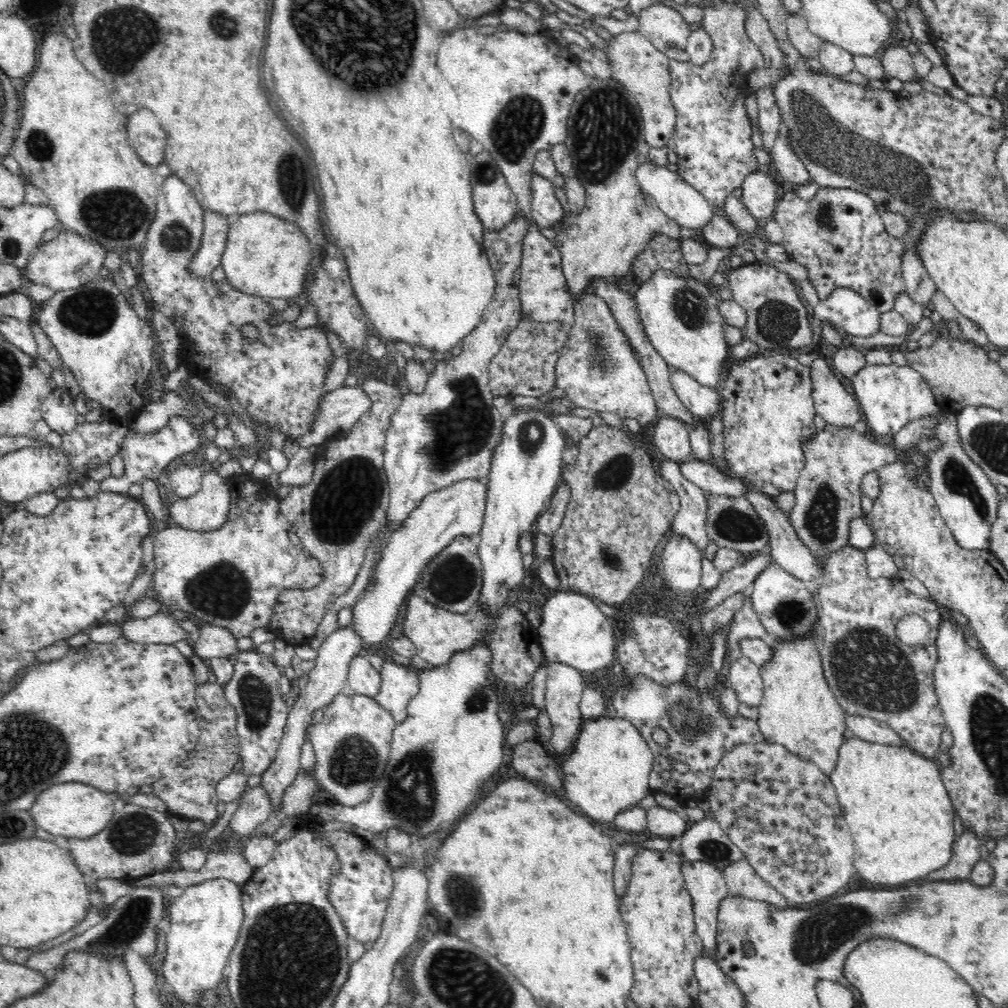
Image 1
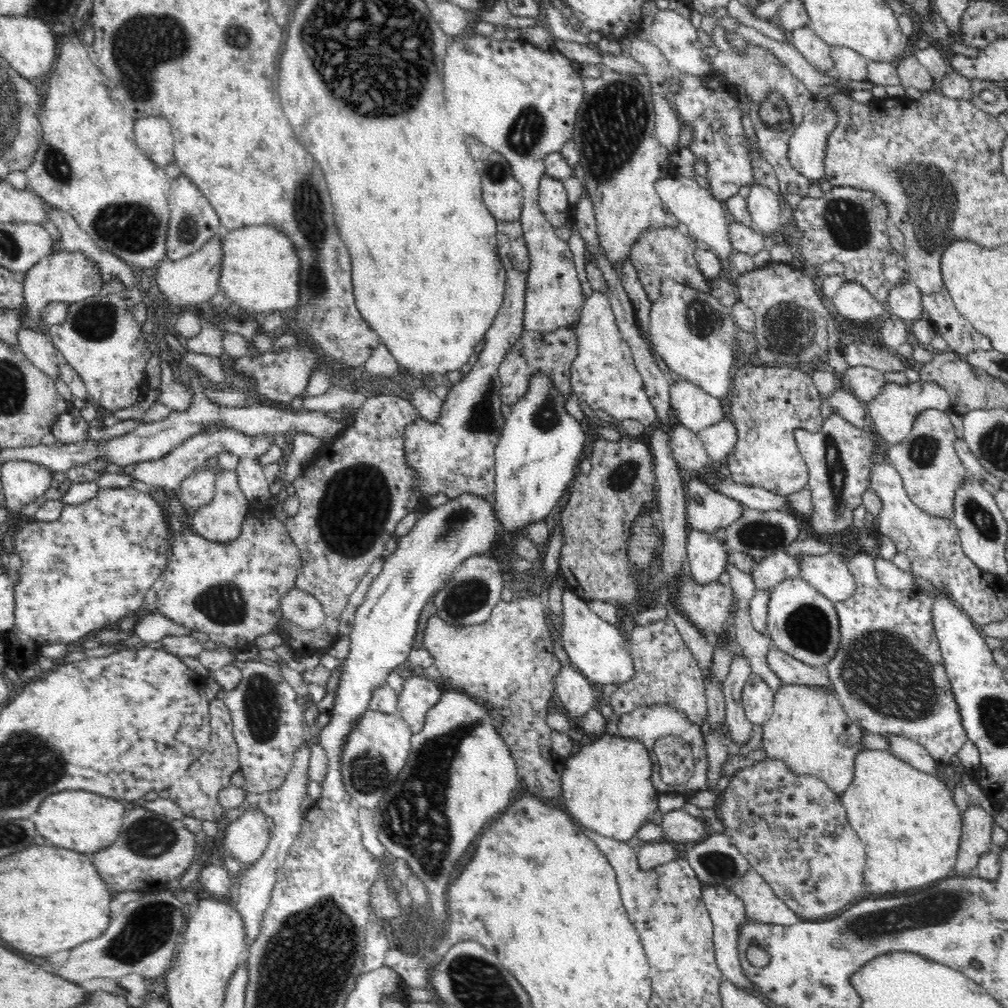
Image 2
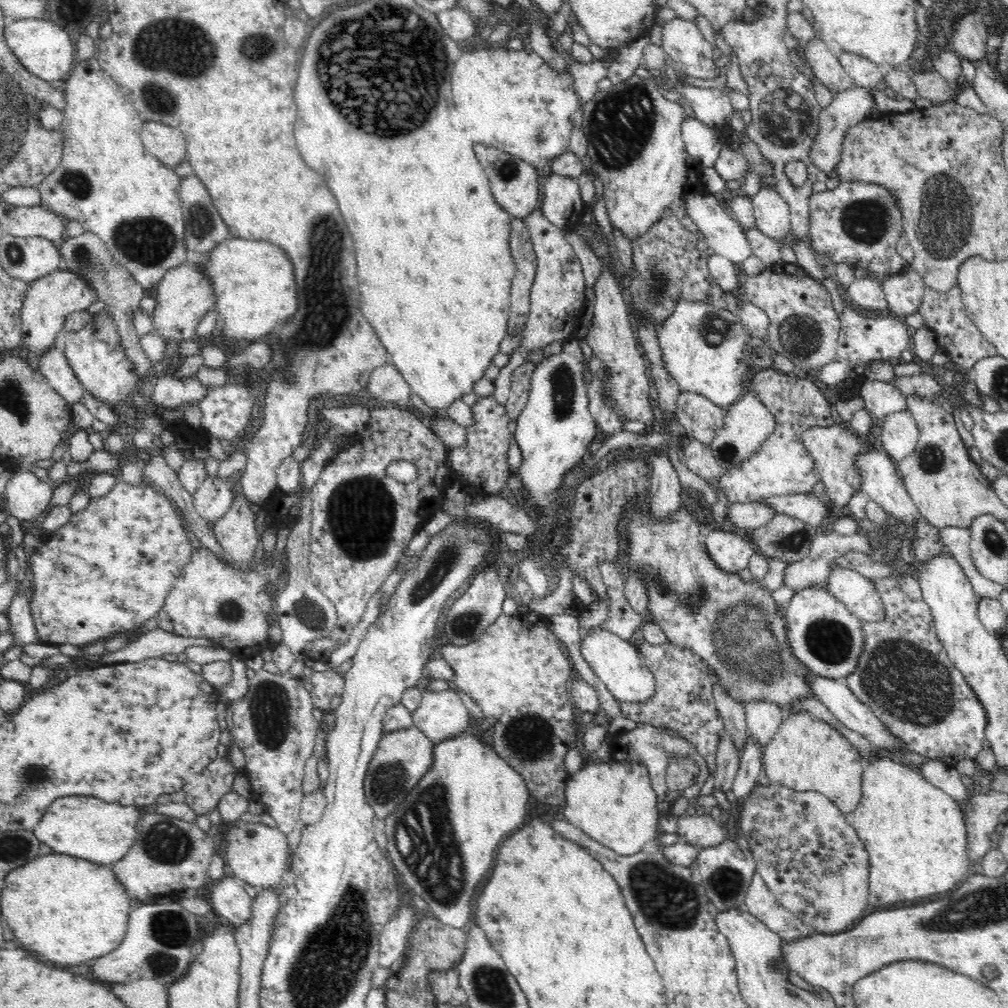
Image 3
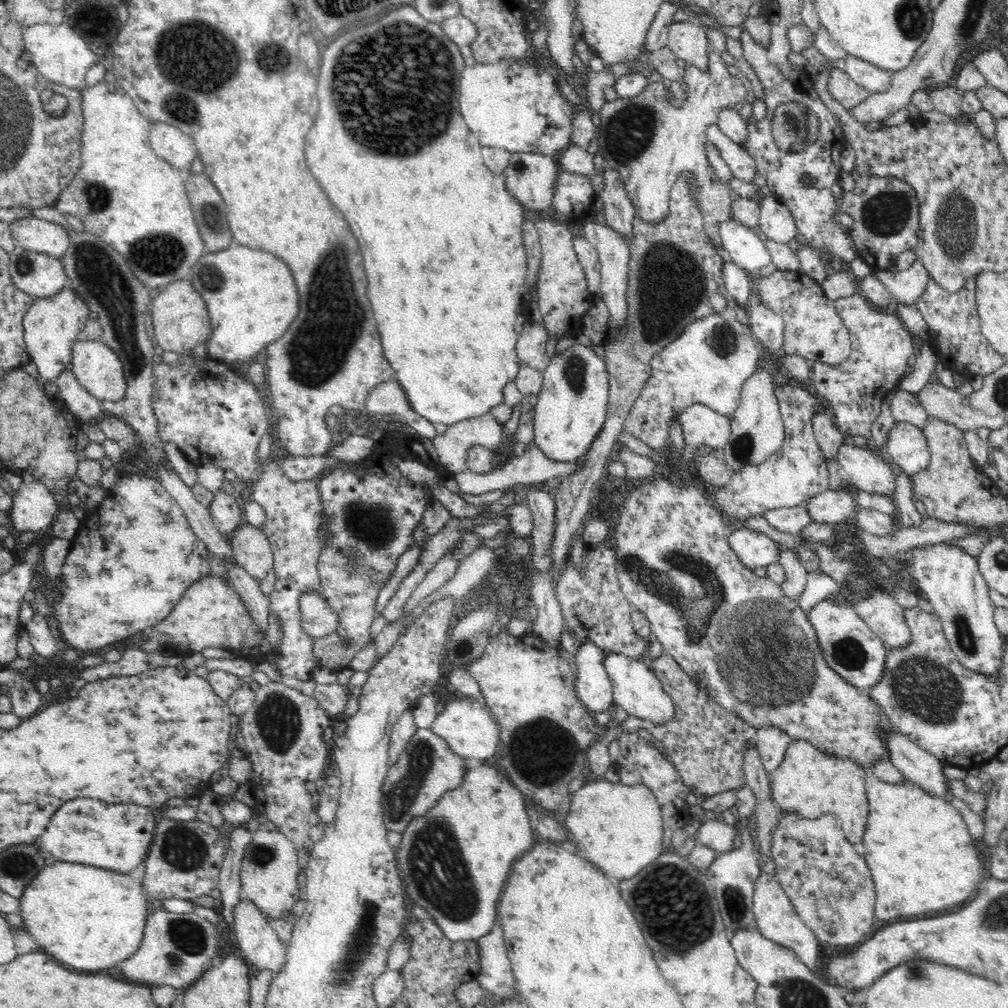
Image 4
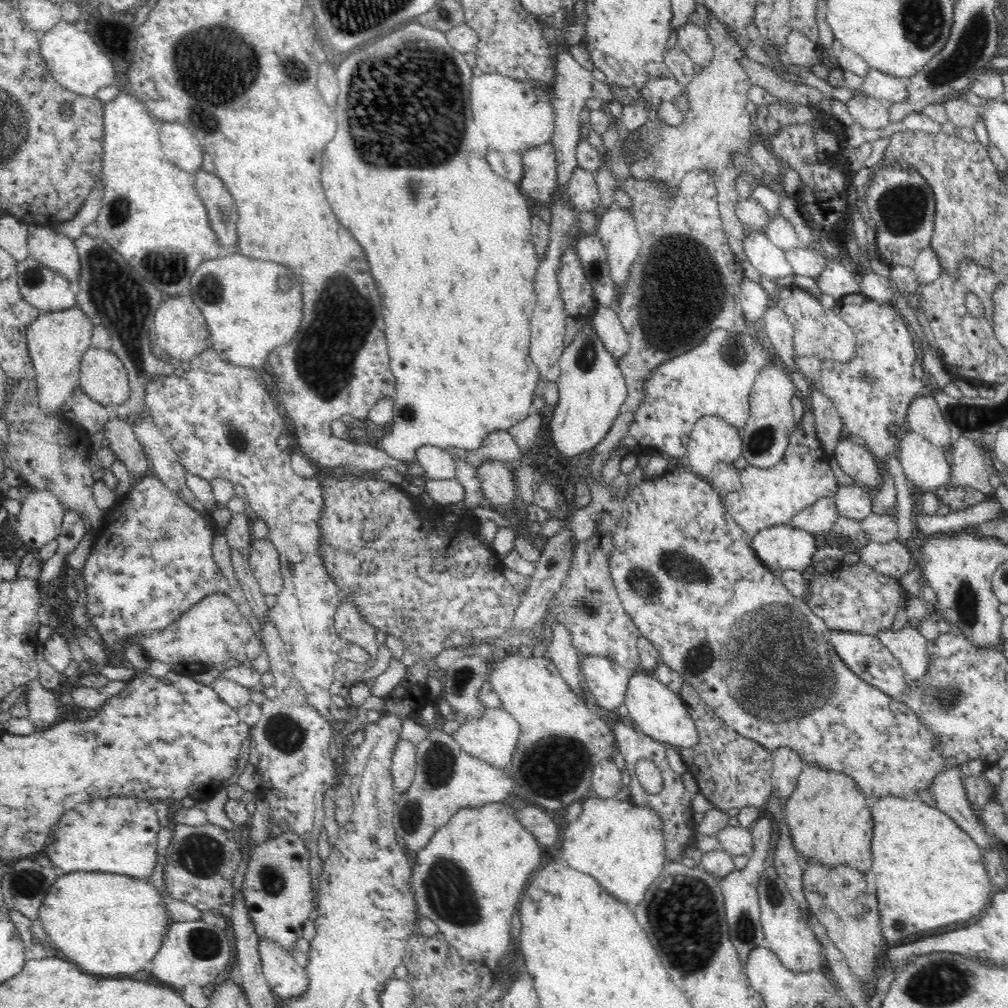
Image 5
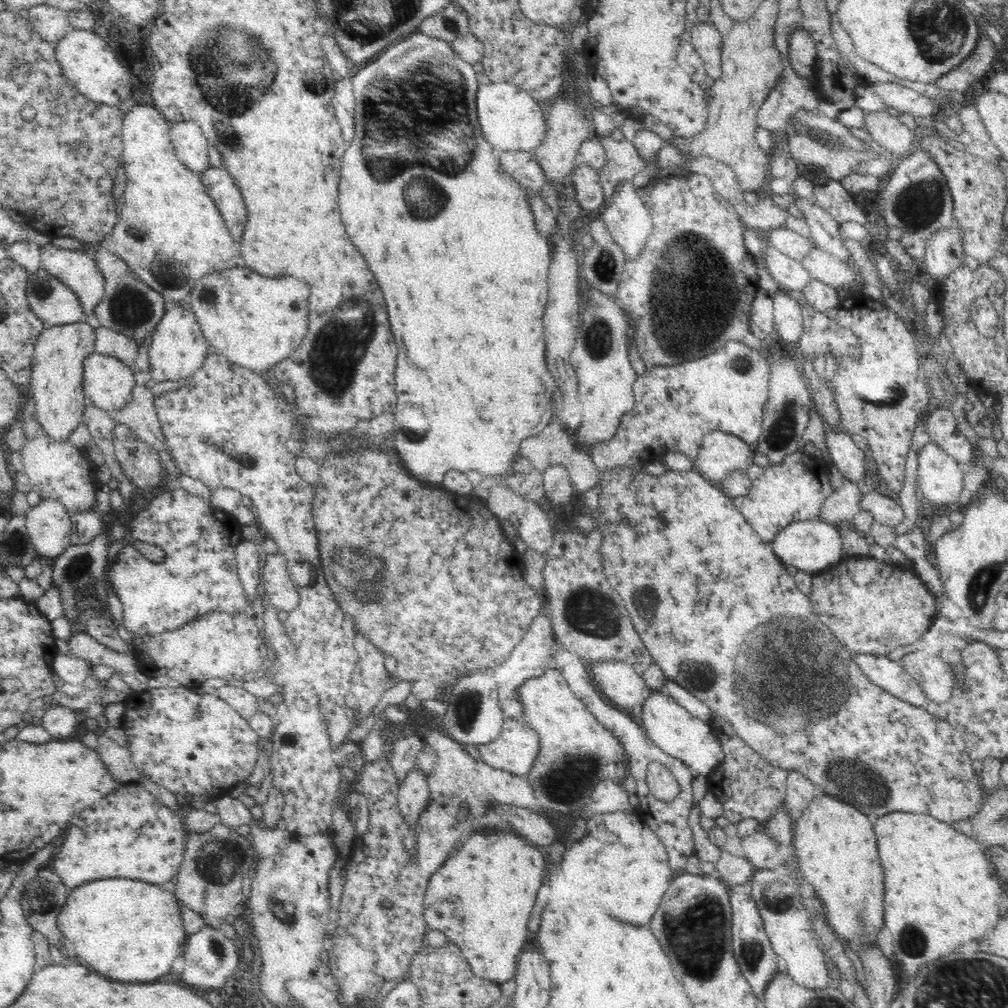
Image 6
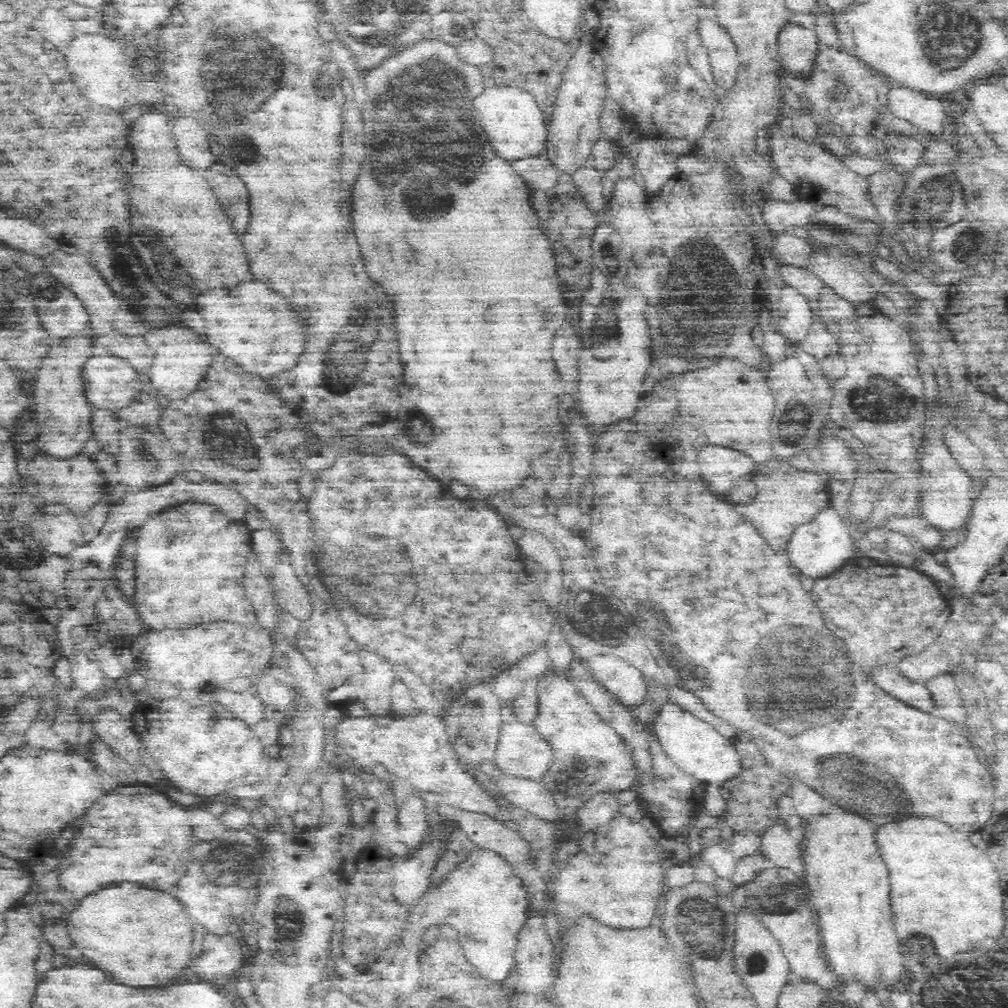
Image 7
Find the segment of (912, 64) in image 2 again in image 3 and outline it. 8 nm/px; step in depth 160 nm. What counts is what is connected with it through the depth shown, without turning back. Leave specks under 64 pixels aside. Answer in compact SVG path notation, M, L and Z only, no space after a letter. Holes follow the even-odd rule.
M936 70L910 72L914 87L919 96L928 98L932 103L956 101L956 86L949 83Z

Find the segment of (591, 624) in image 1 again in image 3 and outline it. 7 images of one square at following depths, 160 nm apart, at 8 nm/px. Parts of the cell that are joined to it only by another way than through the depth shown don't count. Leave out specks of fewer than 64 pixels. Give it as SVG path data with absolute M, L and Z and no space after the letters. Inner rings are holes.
M564 572L562 578L559 578L560 586L554 586L544 599L536 599L534 597L528 604L530 611L539 613L541 616L549 618L554 614L573 615L580 612L582 602L577 598L576 593L572 592L572 578L575 573ZM594 627L582 636L582 656L592 667L594 674L602 680L606 688L619 702L644 702L654 696L656 681L650 669L644 664L636 646L622 640L613 632Z

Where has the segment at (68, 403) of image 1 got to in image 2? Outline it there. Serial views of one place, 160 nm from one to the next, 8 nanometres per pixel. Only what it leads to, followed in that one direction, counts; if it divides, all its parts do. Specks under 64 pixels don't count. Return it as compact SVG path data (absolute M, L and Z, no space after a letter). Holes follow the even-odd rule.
M68 404L67 411L59 416L57 423L52 421L51 432L58 443L68 445L88 440L88 423L84 421L80 409Z

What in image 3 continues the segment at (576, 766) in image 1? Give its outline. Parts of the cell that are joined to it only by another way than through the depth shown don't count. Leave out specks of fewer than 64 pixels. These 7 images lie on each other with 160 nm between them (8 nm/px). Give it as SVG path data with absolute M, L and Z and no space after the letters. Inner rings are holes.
M611 759L608 763L588 763L570 775L565 785L564 819L574 827L580 828L587 836L610 848L620 857L639 854L648 842L652 842L660 833L658 798L648 779L647 768L643 762L625 762L625 759Z

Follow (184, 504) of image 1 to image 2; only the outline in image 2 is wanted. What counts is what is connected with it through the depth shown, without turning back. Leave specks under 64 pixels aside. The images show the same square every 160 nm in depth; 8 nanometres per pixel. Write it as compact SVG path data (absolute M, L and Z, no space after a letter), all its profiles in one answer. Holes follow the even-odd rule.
M217 469L214 471L214 477L216 477L214 498L208 504L190 510L190 515L192 515L192 527L194 527L196 534L203 536L206 540L224 544L224 542L232 542L240 536L242 522L244 522L244 516L250 508L250 502L240 488L236 470Z

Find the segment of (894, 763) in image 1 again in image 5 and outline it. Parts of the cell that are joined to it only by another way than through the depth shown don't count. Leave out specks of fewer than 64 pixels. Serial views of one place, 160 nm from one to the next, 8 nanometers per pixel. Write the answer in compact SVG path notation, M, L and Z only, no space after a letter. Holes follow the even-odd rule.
M883 797L869 800L869 804L874 822L871 883L878 890L879 925L888 945L900 946L918 936L936 935L976 921L990 904L995 886L984 867L982 849L972 838L933 803L927 805L918 798Z

